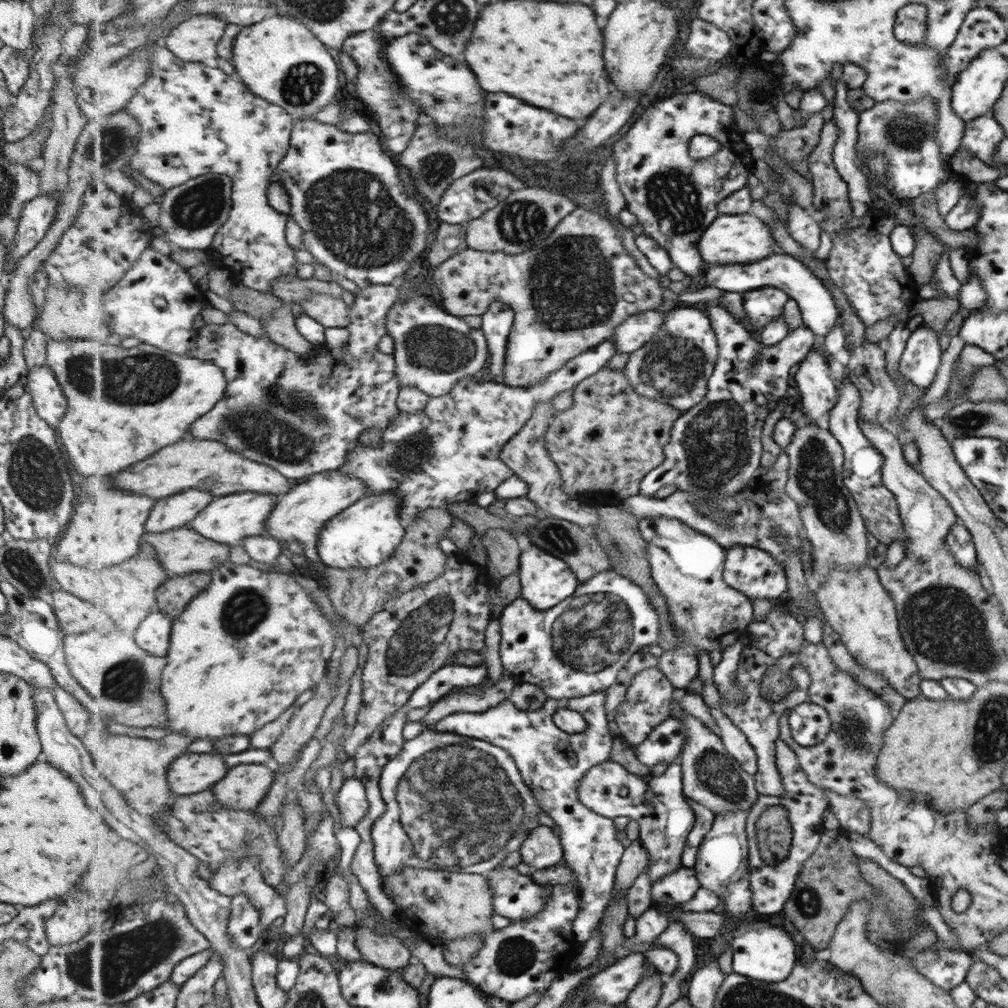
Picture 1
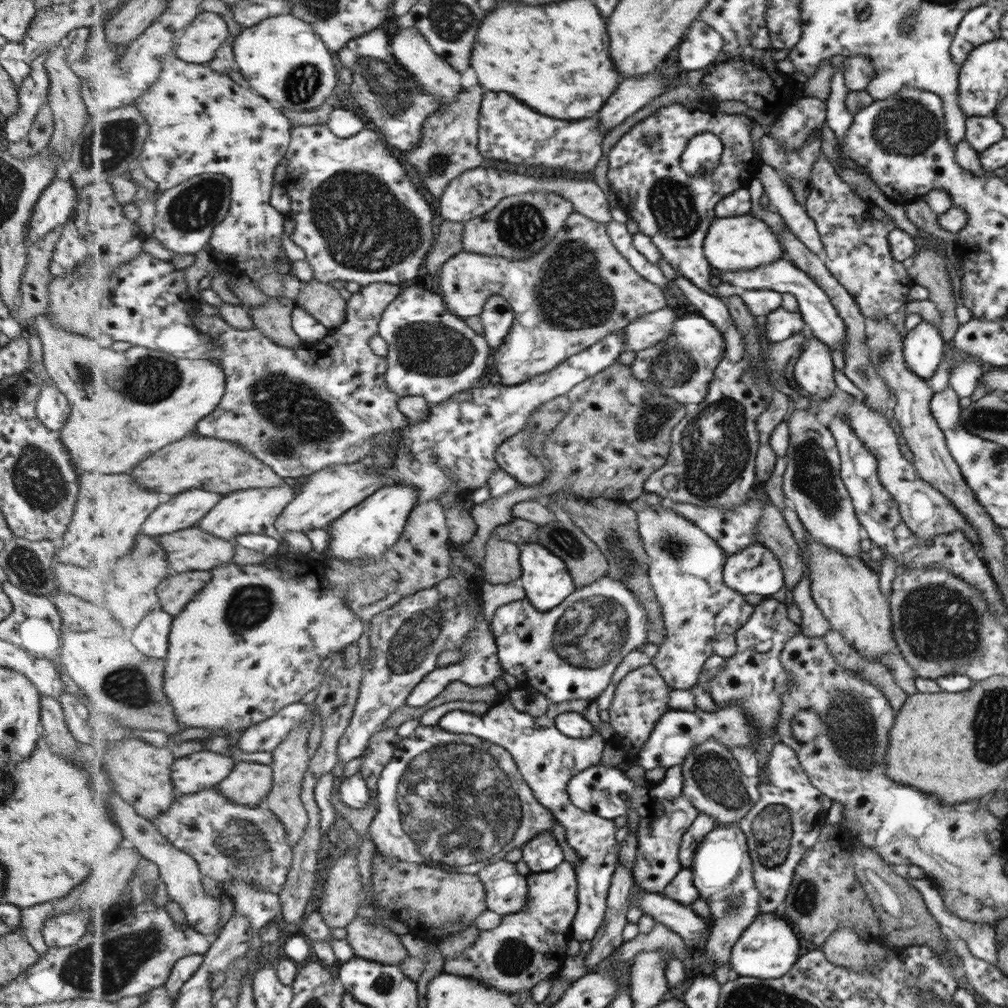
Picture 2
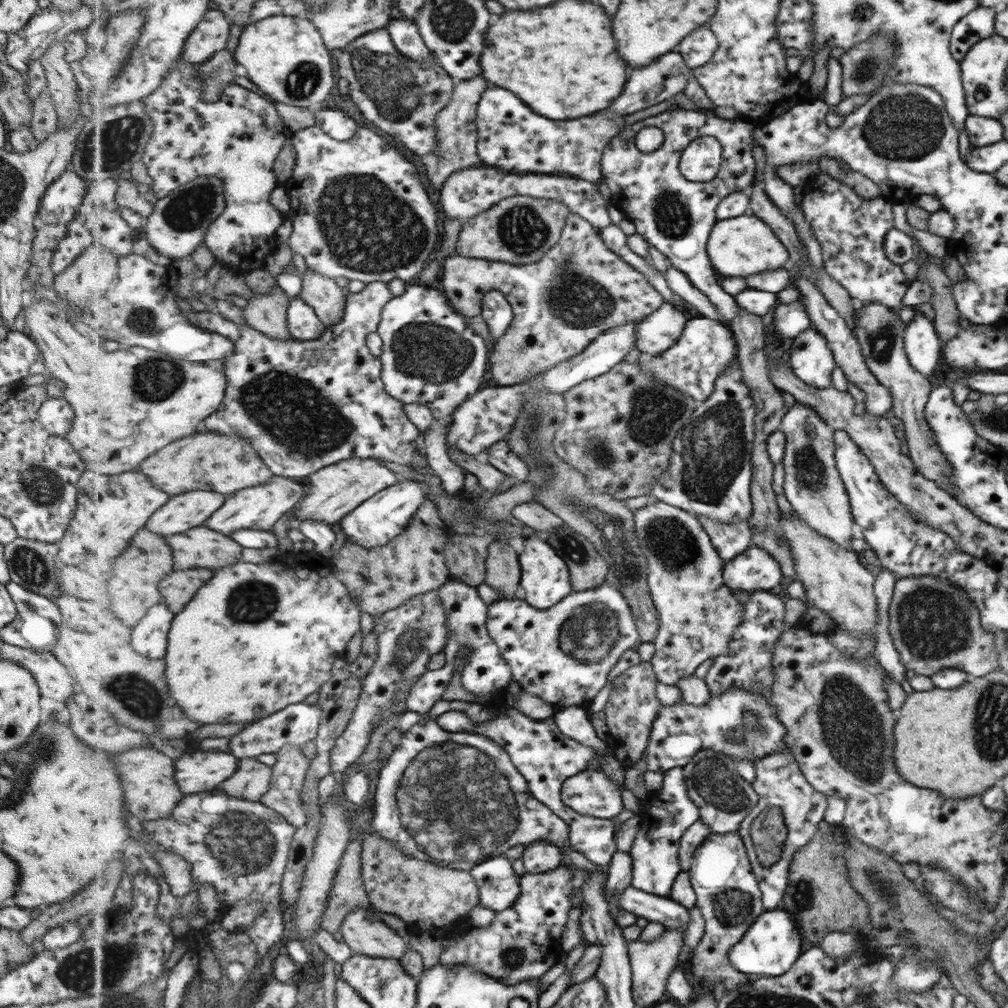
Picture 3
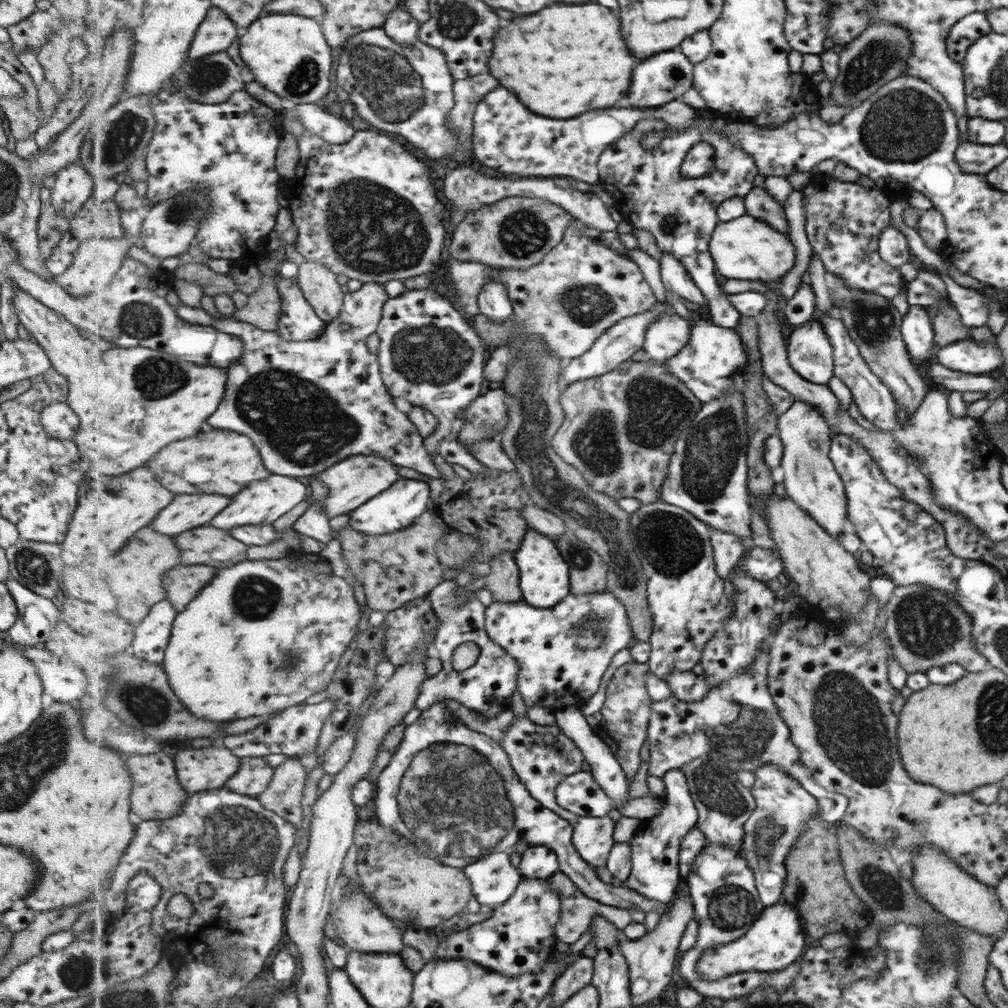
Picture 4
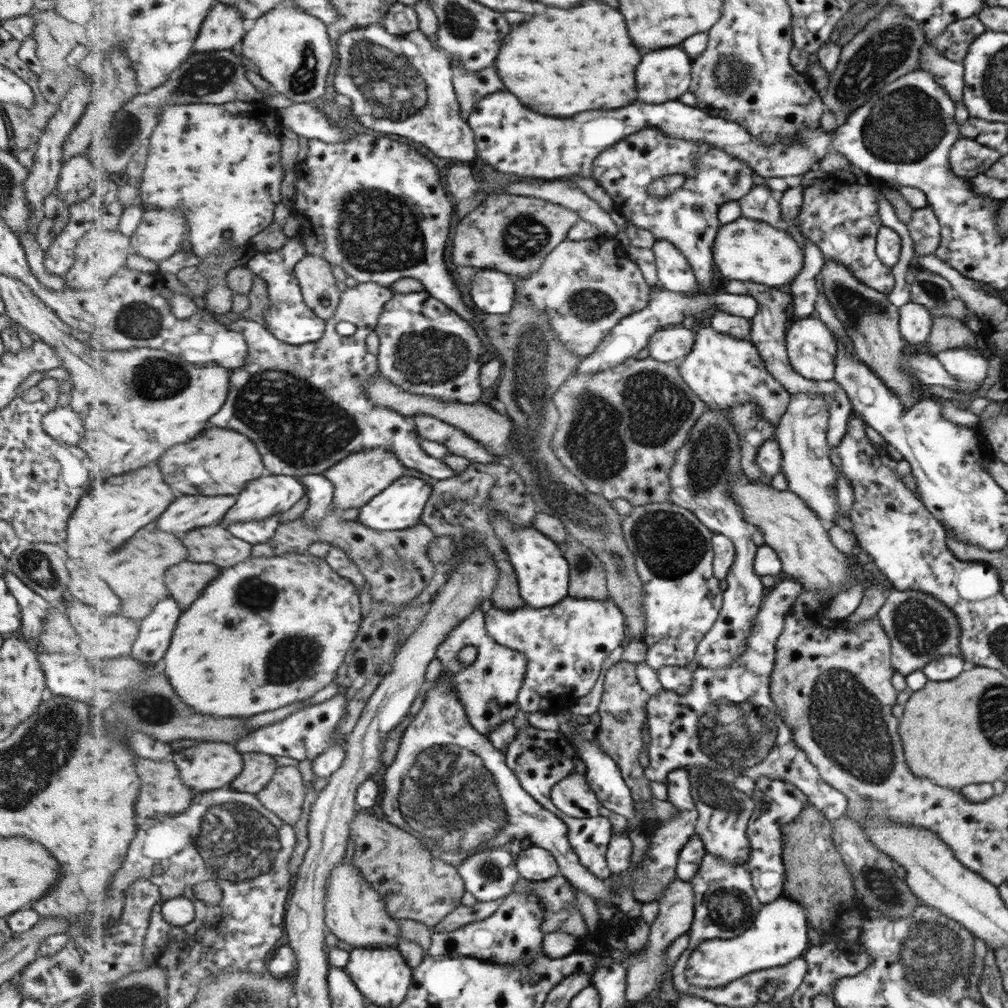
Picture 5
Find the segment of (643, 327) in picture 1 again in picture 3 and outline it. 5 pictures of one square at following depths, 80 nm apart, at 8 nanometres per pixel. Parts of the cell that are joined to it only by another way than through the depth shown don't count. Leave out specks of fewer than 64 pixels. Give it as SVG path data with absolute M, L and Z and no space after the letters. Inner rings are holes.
M669 302L656 310L654 314L639 322L637 327L637 348L652 356L659 356L675 346L688 322L684 310Z

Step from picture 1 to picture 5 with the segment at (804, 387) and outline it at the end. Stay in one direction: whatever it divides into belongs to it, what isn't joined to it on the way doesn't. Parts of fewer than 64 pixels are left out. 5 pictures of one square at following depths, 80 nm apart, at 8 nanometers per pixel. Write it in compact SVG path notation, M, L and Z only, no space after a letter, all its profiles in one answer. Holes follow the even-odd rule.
M815 315L794 320L786 335L789 362L806 379L833 380L836 340Z

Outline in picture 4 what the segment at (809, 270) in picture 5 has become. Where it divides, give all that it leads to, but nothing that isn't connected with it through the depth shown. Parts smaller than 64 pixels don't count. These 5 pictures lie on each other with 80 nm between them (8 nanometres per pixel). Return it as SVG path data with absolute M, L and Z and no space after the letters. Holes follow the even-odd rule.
M805 270L799 281L796 293L788 300L781 313L783 322L789 325L792 331L796 326L801 326L813 318L814 292L810 287L808 272Z

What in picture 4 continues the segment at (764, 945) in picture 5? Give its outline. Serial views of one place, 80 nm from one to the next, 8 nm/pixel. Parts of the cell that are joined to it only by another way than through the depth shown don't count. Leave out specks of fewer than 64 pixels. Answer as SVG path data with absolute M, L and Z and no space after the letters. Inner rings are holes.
M777 902L764 907L751 929L735 942L705 949L698 962L698 973L711 982L725 981L730 974L777 972L793 964L803 950L803 932L795 907Z

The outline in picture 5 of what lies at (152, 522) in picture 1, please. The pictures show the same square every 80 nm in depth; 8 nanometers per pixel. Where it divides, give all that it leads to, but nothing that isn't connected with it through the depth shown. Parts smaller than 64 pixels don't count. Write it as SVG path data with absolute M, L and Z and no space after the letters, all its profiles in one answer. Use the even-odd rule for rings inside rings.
M183 496L159 518L165 532L177 534L203 526L219 524L225 514L235 506L237 496Z

